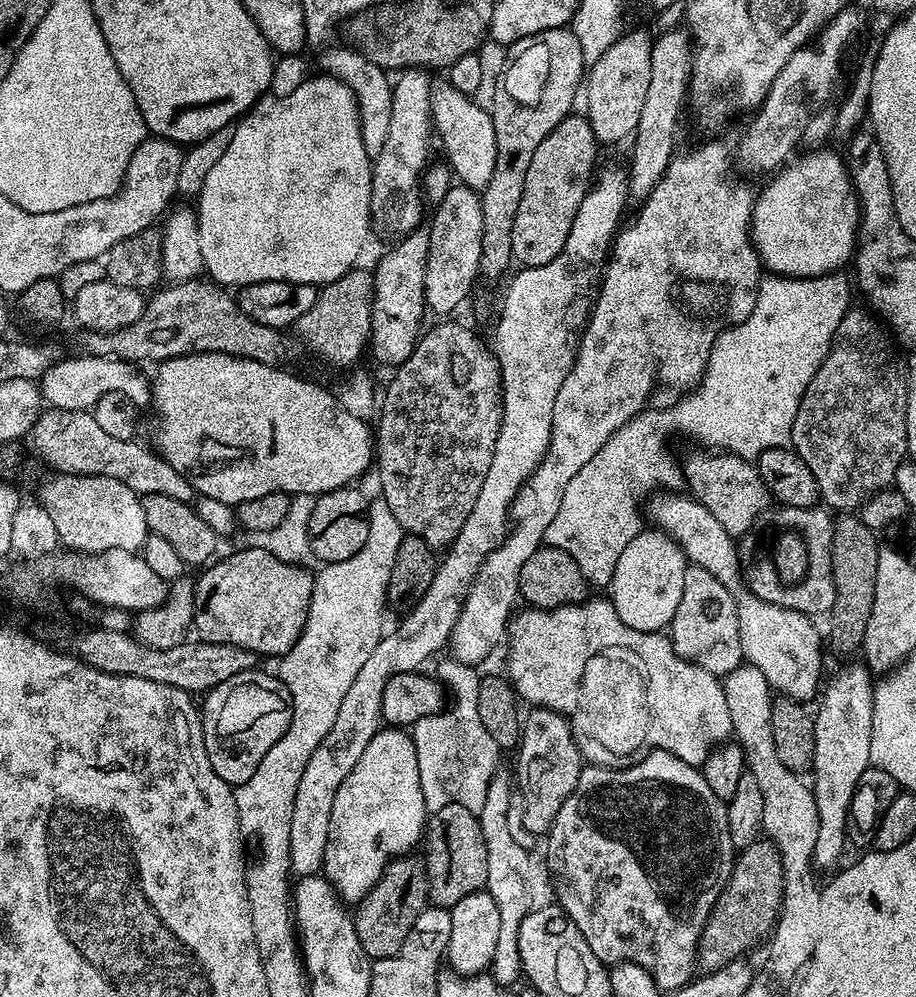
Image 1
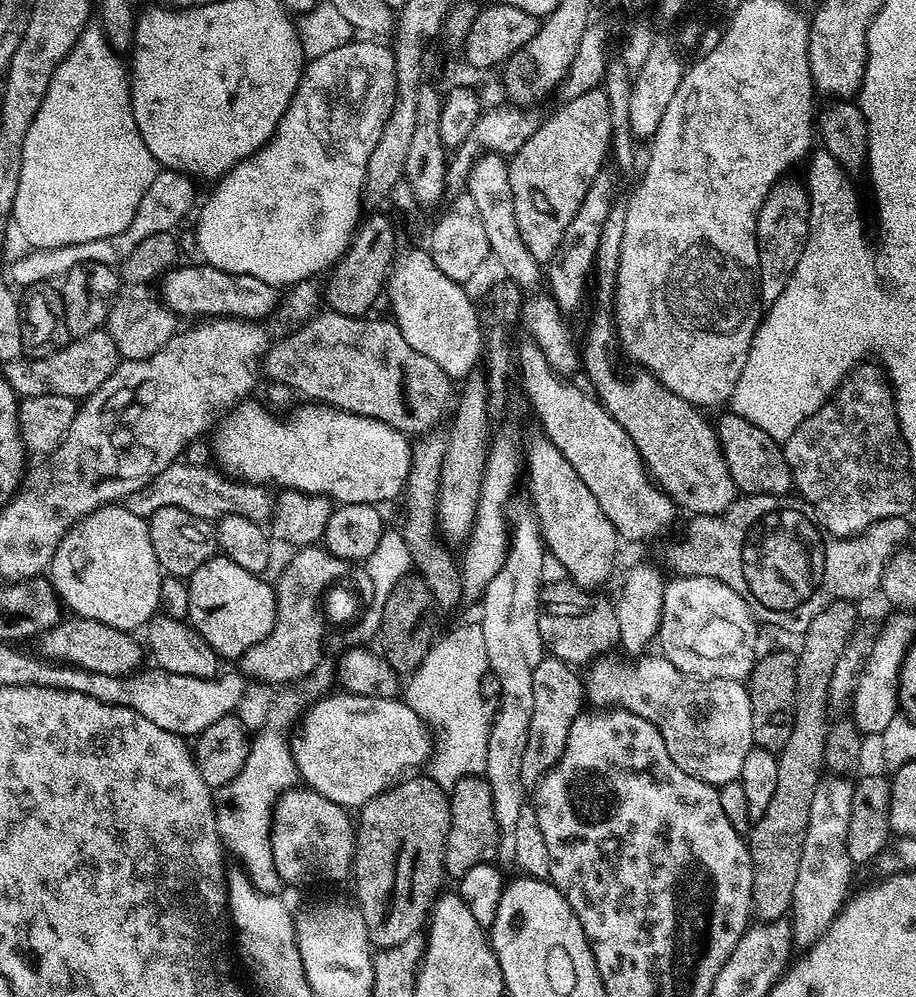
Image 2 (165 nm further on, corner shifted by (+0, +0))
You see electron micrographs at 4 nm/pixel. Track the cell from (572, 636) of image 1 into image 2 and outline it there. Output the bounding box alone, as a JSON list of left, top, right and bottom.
[586,655,753,786]

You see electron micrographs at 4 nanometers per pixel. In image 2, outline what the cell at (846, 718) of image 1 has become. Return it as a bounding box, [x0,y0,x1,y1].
[790,775,854,949]

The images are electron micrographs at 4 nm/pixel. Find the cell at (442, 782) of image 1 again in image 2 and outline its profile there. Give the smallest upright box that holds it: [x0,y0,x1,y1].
[405,622,492,790]

